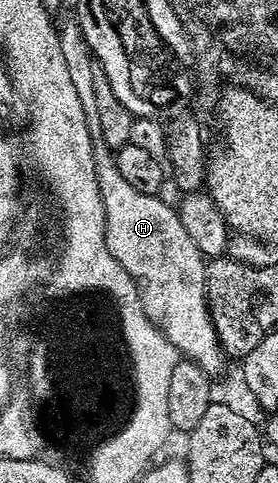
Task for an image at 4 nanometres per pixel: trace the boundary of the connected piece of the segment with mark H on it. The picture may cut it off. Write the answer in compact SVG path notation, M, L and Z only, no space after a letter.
M76 18L60 22L60 50L66 60L71 83L78 92L79 103L87 119L92 137L95 175L99 182L100 198L106 215L106 243L112 257L137 283L141 305L148 318L186 360L196 363L210 377L218 376L225 367L225 356L218 343L217 332L210 319L206 303L206 260L187 234L176 209L128 186L120 174L114 152L106 145L96 110L95 58L86 43Z

